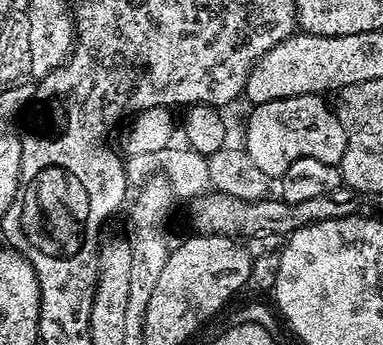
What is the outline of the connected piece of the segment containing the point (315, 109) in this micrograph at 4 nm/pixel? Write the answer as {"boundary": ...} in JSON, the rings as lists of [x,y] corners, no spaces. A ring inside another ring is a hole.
{"boundary":[[[318,93],[274,99],[255,106],[244,129],[242,147],[254,159],[254,167],[269,179],[279,179],[294,159],[318,159],[339,166],[346,151],[346,131],[336,117],[335,108]]]}

